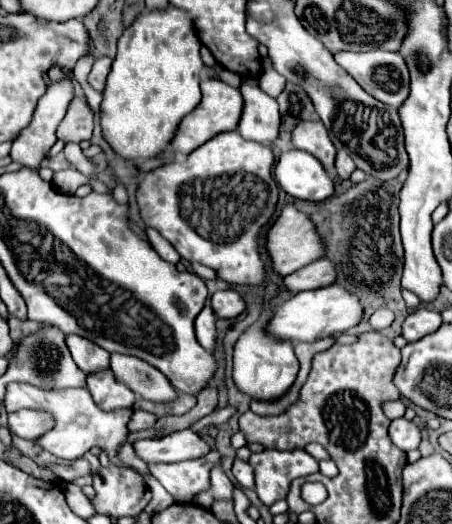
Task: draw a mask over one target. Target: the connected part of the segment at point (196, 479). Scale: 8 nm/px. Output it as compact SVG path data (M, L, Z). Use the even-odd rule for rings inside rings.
M212 449L208 455L194 459L194 461L180 461L180 463L150 463L150 473L166 487L166 491L174 497L176 503L188 503L200 491L206 491L208 473L212 465L220 461L220 453Z

